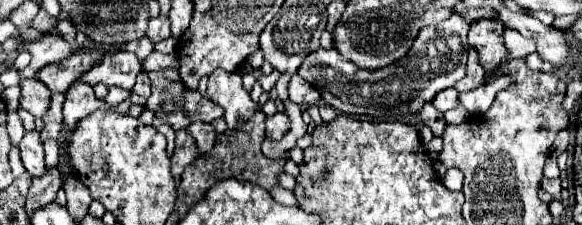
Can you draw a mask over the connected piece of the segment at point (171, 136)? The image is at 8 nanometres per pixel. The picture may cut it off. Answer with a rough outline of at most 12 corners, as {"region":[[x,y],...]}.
{"region":[[165,121],[153,123],[167,139],[167,155],[173,155],[175,131]]}

